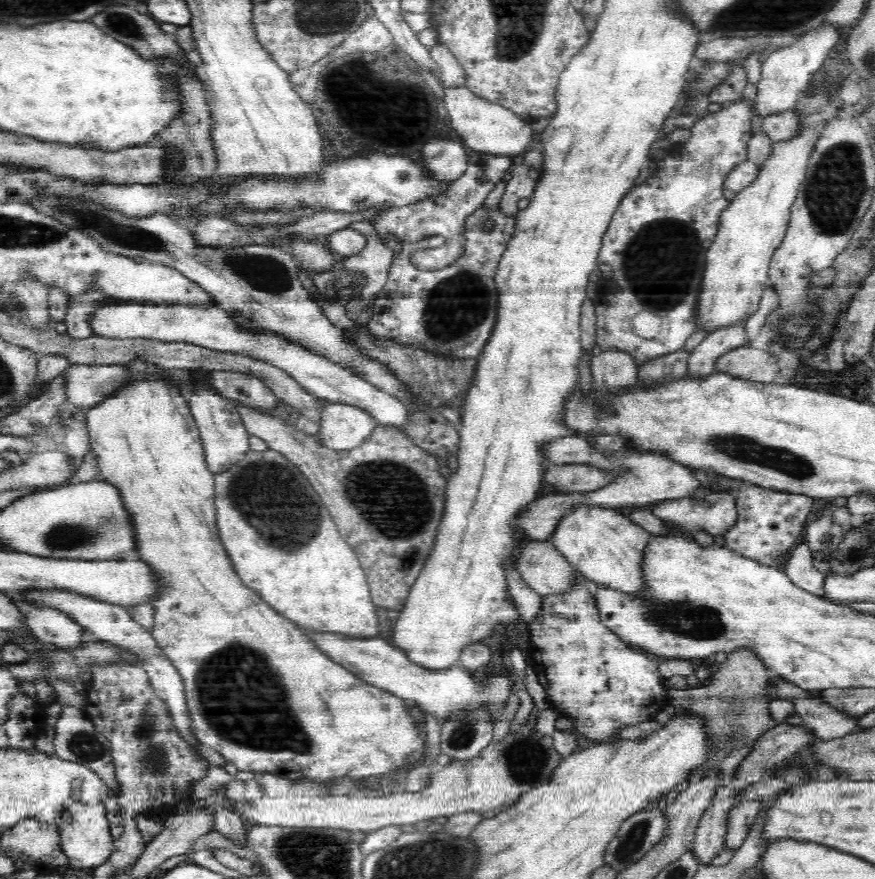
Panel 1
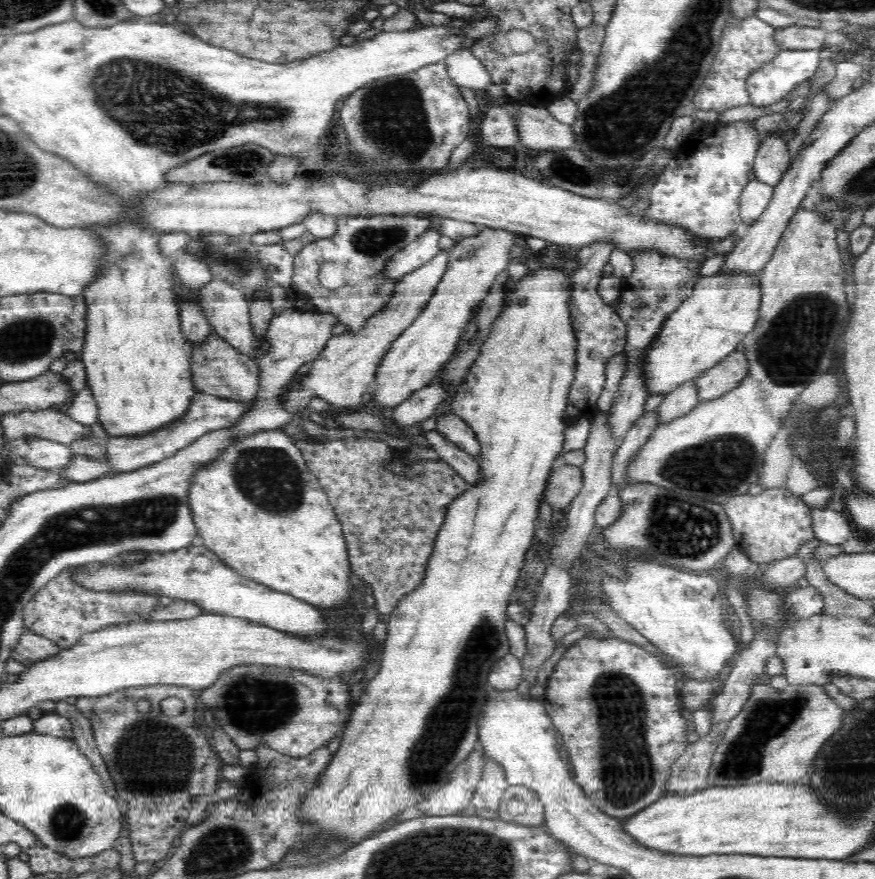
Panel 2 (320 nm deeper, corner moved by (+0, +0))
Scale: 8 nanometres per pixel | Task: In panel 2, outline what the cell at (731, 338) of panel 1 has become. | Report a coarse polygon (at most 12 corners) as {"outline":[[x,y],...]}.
{"outline":[[696,378],[667,394],[657,407],[661,424],[688,414],[699,398]]}

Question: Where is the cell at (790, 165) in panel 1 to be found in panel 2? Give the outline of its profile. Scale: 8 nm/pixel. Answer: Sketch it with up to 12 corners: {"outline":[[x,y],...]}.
{"outline":[[707,276],[646,356],[650,396],[716,366],[754,330],[761,281]]}

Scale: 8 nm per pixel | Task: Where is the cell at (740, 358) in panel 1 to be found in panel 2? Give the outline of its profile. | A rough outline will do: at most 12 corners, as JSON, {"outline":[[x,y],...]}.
{"outline":[[734,351],[695,380],[699,402],[735,389],[748,376],[745,354]]}

